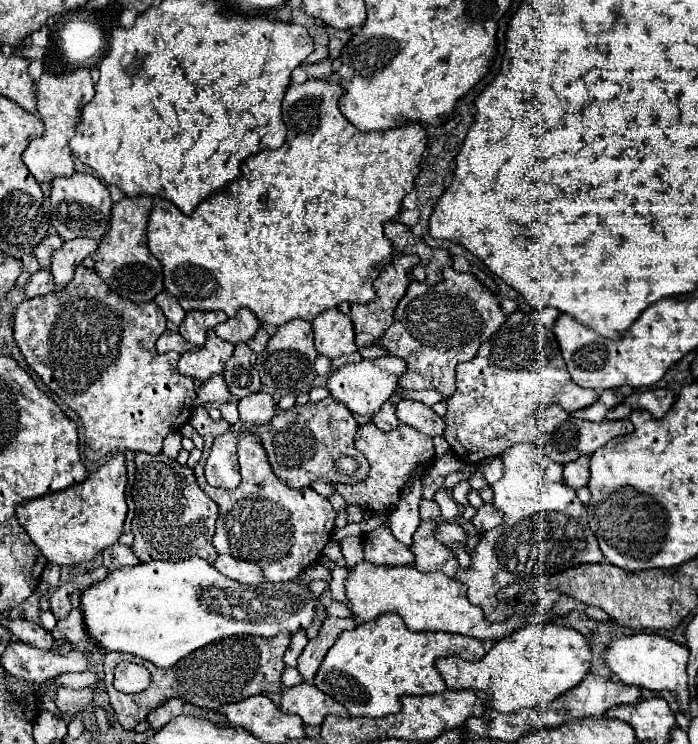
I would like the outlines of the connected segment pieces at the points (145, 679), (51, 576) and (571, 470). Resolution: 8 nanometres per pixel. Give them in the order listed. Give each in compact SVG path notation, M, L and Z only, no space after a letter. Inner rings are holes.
M123 662L115 669L113 685L123 693L140 693L150 685L150 673L136 663Z
M49 563L41 576L51 587L56 588L60 581L60 566Z
M578 457L576 461L564 465L564 483L568 487L582 487L590 481L590 457Z

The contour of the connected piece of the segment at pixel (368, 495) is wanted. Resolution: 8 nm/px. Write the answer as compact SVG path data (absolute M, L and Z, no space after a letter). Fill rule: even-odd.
M366 423L358 427L356 439L354 439L356 449L360 449L368 461L370 461L370 473L362 483L356 485L334 485L334 489L350 503L358 505L366 511L388 511L400 501L400 491L402 487L416 475L418 467L426 467L434 461L434 445L432 437L418 433L416 429L400 423L394 431L382 433L374 423Z

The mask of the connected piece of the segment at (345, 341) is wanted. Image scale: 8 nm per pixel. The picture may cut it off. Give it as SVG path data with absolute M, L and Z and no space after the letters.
M328 309L312 321L316 351L328 359L356 351L352 321L338 309Z

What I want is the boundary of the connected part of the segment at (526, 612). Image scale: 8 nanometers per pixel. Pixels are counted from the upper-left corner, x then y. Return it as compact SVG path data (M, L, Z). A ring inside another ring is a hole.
M360 561L354 569L350 569L346 579L346 595L352 613L362 621L372 621L382 613L396 613L404 619L410 631L450 631L490 643L510 637L516 629L526 625L526 619L532 615L532 609L536 609L536 603L520 599L512 617L508 617L502 623L492 623L482 615L480 607L468 601L466 585L444 573L422 573L410 565L382 567L366 561Z

